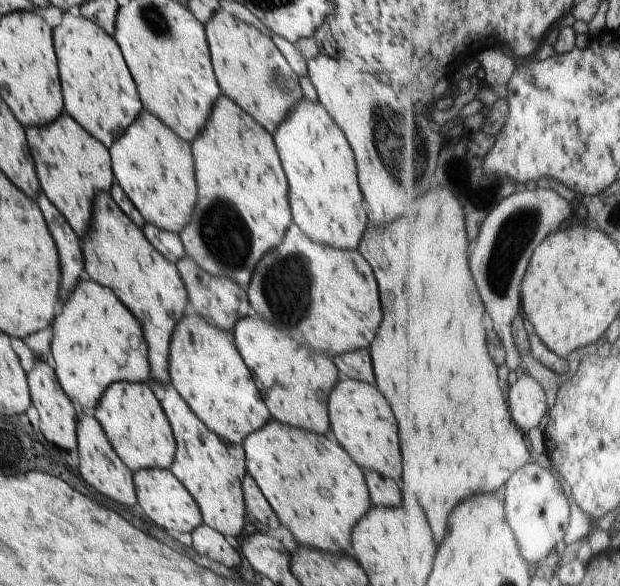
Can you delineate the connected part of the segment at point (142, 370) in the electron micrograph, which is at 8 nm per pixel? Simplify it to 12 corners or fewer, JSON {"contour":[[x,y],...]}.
{"contour":[[80,280],[50,324],[63,391],[93,411],[150,380],[142,326]]}

